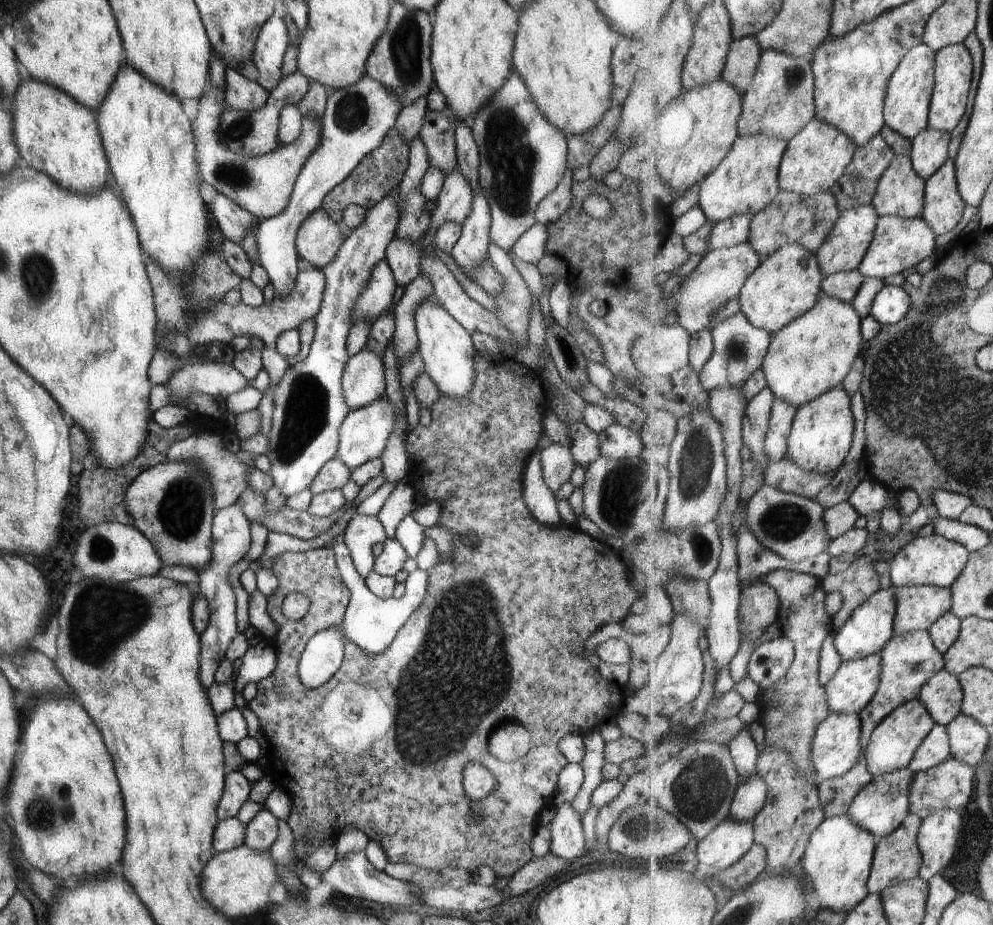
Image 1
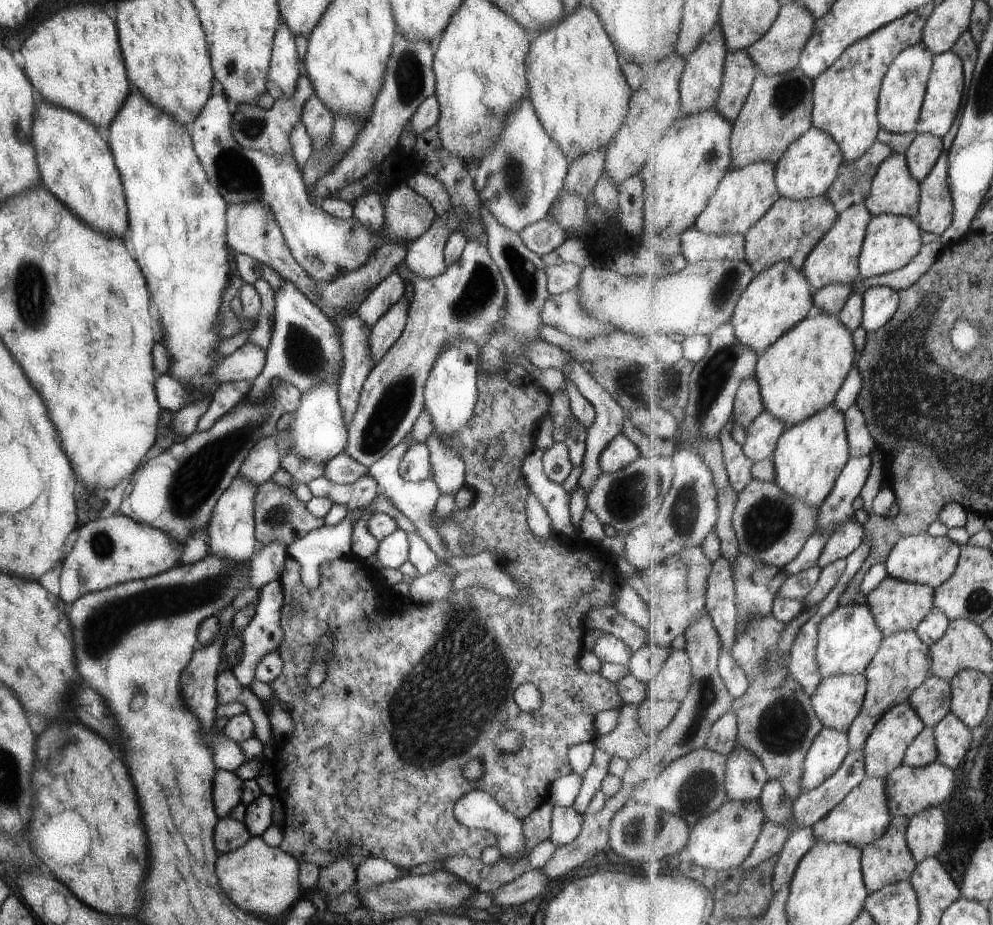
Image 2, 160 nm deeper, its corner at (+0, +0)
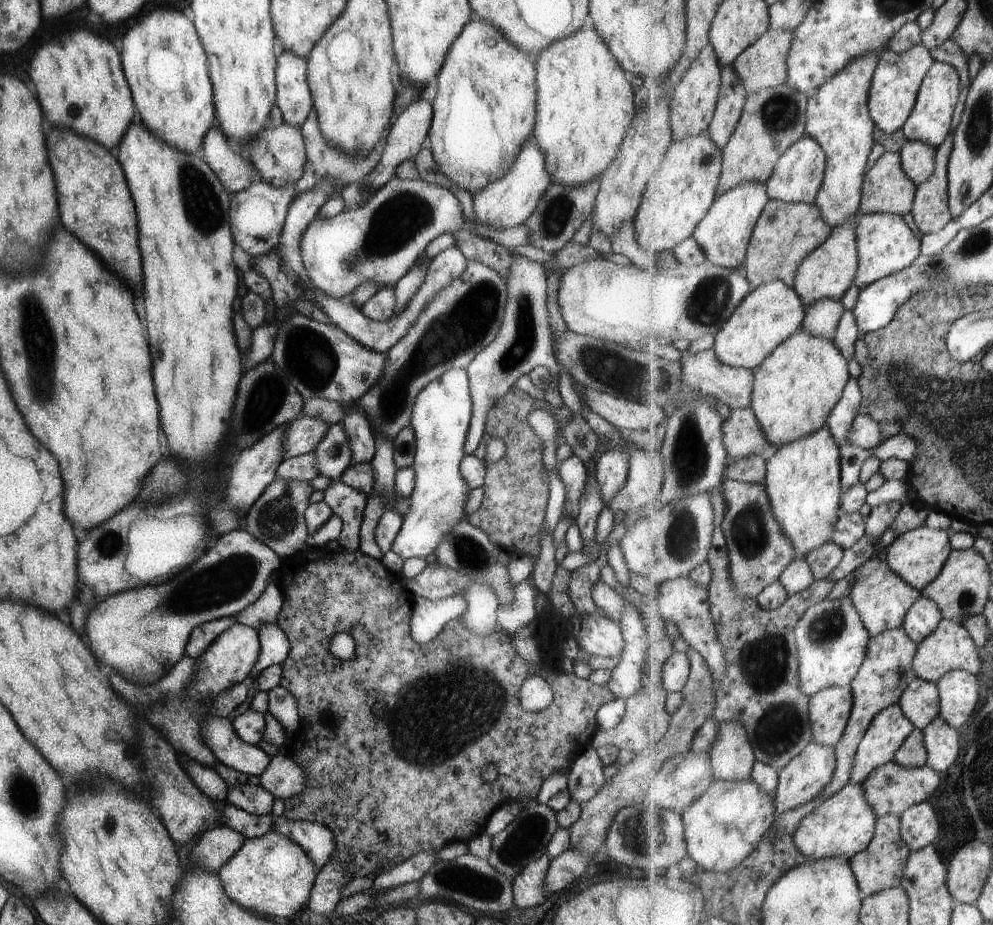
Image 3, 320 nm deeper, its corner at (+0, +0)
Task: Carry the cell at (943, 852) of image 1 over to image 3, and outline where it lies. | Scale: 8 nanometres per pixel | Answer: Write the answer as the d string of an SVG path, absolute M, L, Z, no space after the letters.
M928 801L909 807L899 818L902 839L912 851L928 847L937 840L939 820Z

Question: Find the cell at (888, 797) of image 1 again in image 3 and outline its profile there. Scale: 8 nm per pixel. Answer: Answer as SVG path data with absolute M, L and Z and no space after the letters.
M849 784L825 799L815 810L808 814L793 834L796 847L808 859L828 859L847 857L852 859L856 854L865 852L876 835L876 820L879 817L865 798L861 785Z

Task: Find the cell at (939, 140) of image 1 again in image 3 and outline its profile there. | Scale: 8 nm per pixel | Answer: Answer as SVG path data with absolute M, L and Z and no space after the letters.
M909 141L900 153L904 171L917 186L927 182L935 174L938 148L921 141Z

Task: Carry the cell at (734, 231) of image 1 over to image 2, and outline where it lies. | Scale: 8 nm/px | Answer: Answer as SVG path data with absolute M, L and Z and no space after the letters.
M695 227L682 234L682 254L690 263L746 260L746 237L710 235Z

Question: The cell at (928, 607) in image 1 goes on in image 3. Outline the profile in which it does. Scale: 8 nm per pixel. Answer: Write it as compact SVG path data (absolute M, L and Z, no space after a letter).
M878 556L869 559L854 572L854 583L849 596L871 633L871 638L882 632L898 629L904 623L909 608L923 596L916 588L903 580L890 566L887 560Z

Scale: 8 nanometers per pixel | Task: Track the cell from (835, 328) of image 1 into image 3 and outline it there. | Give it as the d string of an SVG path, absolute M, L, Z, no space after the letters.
M804 329L786 340L760 367L754 370L756 383L751 408L756 413L757 422L769 438L771 452L785 445L795 443L815 434L826 426L829 415L844 395L845 387L852 379L848 360L839 352L833 340L827 340Z

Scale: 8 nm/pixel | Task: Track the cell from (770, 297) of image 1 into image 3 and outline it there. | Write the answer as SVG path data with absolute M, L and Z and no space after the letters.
M782 280L754 289L741 302L727 324L714 336L717 358L727 366L755 370L786 340L802 329L806 315L801 297Z

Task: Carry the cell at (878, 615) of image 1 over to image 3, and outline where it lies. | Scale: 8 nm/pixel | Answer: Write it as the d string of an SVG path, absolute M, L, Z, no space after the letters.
M849 595L827 599L808 608L798 620L794 633L798 648L798 683L801 692L809 698L831 687L850 686L868 658L871 633Z

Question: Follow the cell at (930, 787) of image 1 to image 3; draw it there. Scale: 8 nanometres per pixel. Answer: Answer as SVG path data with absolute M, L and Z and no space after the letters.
M891 762L876 768L861 786L865 798L873 807L873 812L876 812L878 817L884 817L887 815L901 816L909 807L924 803L939 788L939 784L941 784L941 776L929 765L910 769Z

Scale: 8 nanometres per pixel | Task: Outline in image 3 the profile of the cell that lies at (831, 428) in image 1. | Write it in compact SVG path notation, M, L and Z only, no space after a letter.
M827 426L815 434L795 443L785 445L770 452L767 457L766 493L771 503L775 520L780 524L784 535L791 541L797 558L808 555L831 543L836 532L836 524L842 516L842 468L841 453Z

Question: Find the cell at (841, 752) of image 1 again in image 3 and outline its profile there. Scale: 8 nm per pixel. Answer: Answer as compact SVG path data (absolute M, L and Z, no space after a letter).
M813 742L809 743L800 755L793 757L791 762L780 771L779 784L774 798L778 816L819 799L836 774L838 757L835 747L824 747Z

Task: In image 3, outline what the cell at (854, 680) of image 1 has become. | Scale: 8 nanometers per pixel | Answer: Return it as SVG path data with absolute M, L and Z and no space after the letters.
M851 686L831 687L813 695L809 703L812 742L836 747L848 726L853 703Z

